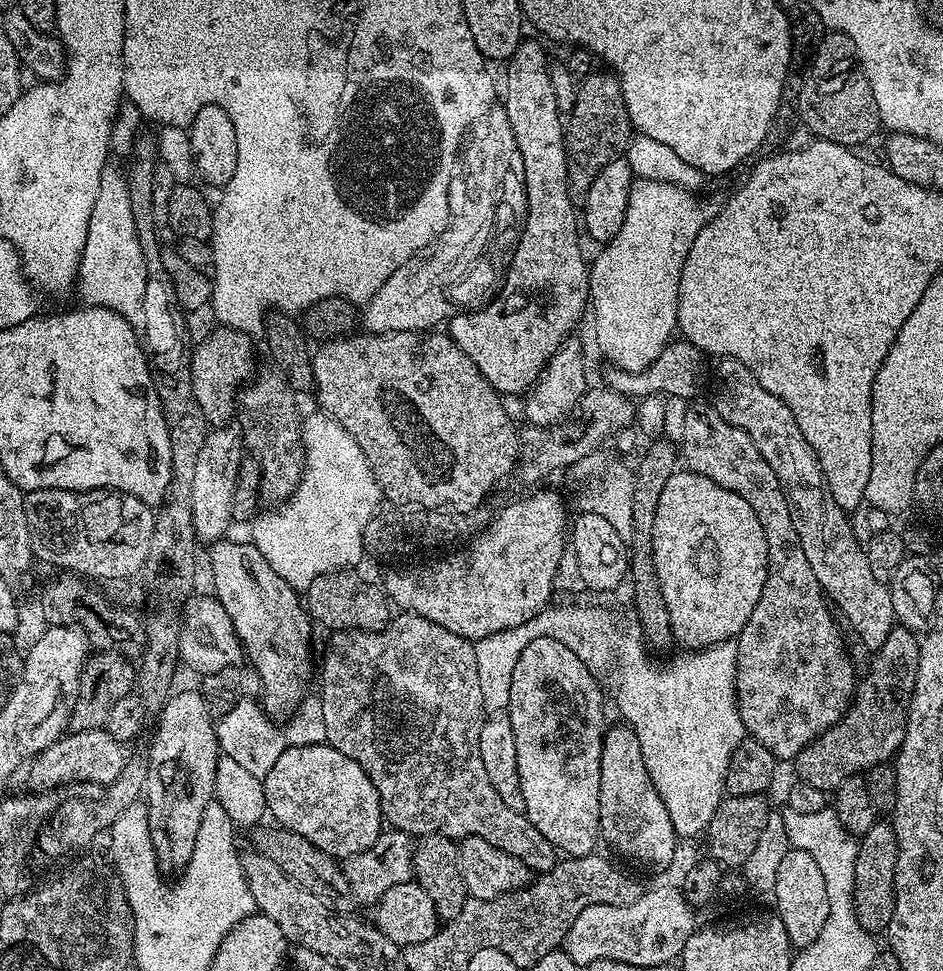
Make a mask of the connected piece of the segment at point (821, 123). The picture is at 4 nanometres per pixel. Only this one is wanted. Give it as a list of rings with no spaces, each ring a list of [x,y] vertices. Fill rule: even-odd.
[[[829,31],[825,35],[823,42],[819,44],[816,48],[815,56],[811,57],[810,64],[812,64],[812,69],[808,72],[808,77],[804,80],[804,85],[800,88],[800,112],[798,108],[798,120],[805,124],[813,133],[811,134],[815,139],[825,140],[826,142],[834,142],[835,144],[841,144],[847,148],[855,149],[856,144],[864,144],[876,131],[881,131],[882,125],[879,118],[878,107],[875,106],[873,91],[870,90],[870,84],[867,82],[867,78],[863,73],[858,70],[858,59],[854,42],[847,36],[846,33],[840,33],[836,31]]]

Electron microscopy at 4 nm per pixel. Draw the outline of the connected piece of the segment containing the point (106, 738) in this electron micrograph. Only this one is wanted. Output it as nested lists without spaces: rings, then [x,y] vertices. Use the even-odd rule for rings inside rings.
[[[103,728],[86,730],[85,732],[69,731],[59,740],[42,750],[36,759],[31,761],[27,769],[28,780],[36,790],[59,789],[64,784],[112,784],[122,774],[122,766],[126,763],[125,745],[118,743]]]

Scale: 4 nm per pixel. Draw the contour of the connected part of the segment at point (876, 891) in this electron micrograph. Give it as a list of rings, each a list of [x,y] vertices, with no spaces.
[[[878,822],[866,830],[866,834],[859,837],[856,849],[856,869],[854,870],[854,906],[856,907],[856,917],[858,922],[867,932],[873,934],[883,933],[887,929],[890,918],[894,918],[894,902],[896,901],[896,883],[894,874],[898,866],[898,842],[896,832],[892,829],[891,823]]]

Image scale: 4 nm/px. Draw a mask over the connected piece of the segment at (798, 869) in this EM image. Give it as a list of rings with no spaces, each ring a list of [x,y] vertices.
[[[794,847],[789,849],[779,865],[771,895],[776,898],[775,915],[779,916],[782,926],[786,926],[793,949],[810,946],[810,942],[822,934],[822,925],[830,914],[830,898],[826,898],[826,878],[809,852]]]

